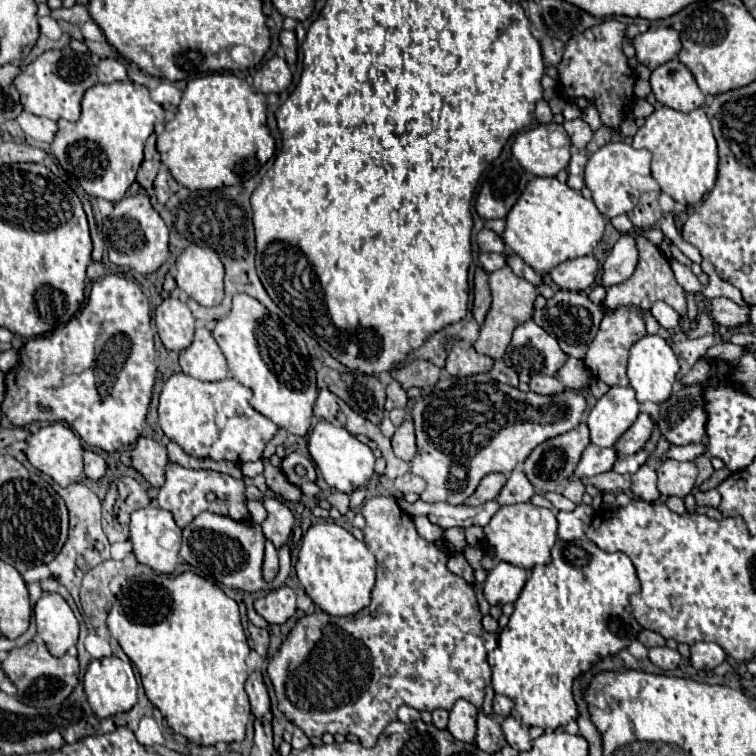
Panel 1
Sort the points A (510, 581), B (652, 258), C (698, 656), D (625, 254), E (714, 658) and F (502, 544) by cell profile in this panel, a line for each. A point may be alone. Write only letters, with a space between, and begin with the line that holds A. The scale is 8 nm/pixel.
A
B
C E
D
F

